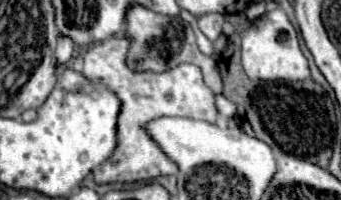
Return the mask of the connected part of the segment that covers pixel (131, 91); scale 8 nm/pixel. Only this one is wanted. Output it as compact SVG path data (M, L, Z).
M111 37L103 43L99 43L97 47L89 49L83 59L85 59L85 67L83 73L87 79L101 79L107 87L111 87L119 99L121 99L121 113L119 113L119 125L117 125L117 147L113 151L113 155L99 167L93 169L93 179L95 183L133 183L133 181L141 181L141 179L153 179L159 175L177 175L177 165L173 161L169 161L169 157L161 151L161 147L157 147L157 143L153 143L153 137L145 131L145 123L159 119L159 117L187 117L187 119L201 119L207 123L215 123L217 121L217 107L215 107L215 93L209 91L209 87L205 87L203 75L197 67L189 65L189 63L181 63L169 71L163 73L155 73L155 71L131 71L125 63L127 59L127 51L129 51L129 41L133 43L133 39L129 37Z

